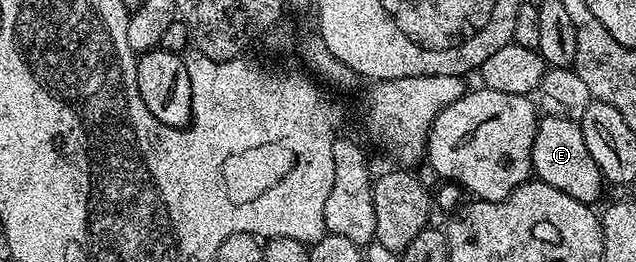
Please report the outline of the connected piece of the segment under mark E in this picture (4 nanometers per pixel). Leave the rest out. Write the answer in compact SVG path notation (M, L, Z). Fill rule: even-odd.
M543 115L538 120L531 165L538 182L553 185L553 189L561 189L561 193L569 193L569 197L588 205L594 204L594 199L605 188L605 180L597 169L597 161L593 161L585 145L583 128L571 117Z

